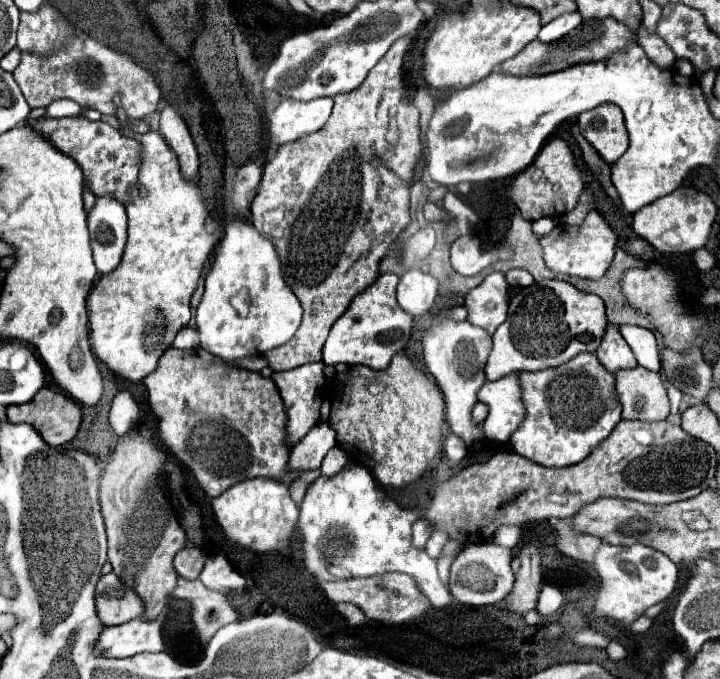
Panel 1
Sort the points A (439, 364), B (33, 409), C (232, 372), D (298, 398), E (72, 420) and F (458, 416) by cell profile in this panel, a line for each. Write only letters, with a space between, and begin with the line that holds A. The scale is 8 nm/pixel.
A F
B E
C
D

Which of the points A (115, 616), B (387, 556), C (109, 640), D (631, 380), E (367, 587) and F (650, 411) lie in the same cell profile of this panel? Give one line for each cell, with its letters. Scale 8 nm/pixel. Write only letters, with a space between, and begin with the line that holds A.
A
B
C
D F
E

